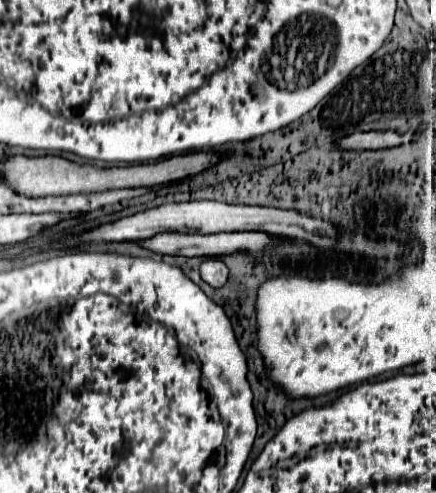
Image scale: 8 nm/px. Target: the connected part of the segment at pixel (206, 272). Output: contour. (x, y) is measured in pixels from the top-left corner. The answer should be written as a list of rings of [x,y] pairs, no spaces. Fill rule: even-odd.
[[[206,260],[200,266],[200,276],[212,288],[222,288],[228,280],[228,266],[222,260]]]

